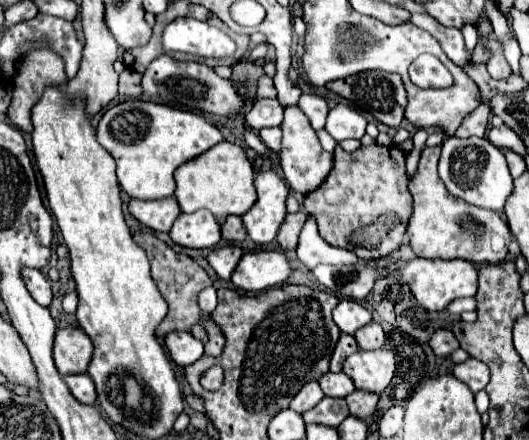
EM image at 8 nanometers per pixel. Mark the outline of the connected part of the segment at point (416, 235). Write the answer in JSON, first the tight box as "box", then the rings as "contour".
{"box":[406,146,512,266],"contour":[[[440,146],[424,148],[416,174],[408,178],[408,190],[412,194],[414,204],[406,234],[414,254],[432,260],[462,258],[478,266],[504,262],[512,238],[504,214],[490,212],[486,208],[474,208],[464,200],[450,196],[450,192],[446,192],[446,186],[438,176],[438,158],[440,158]]]}

